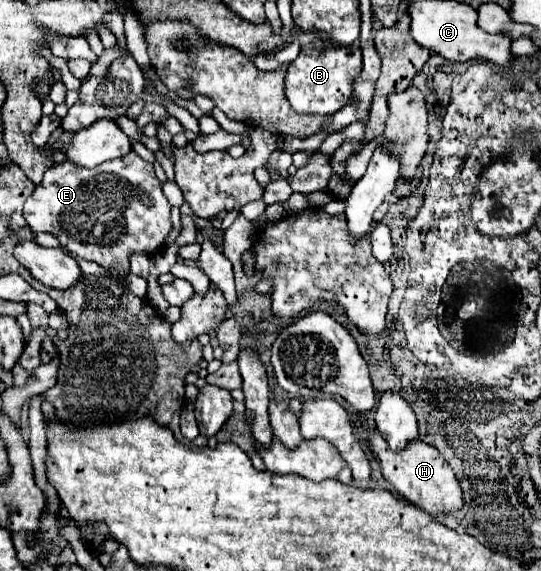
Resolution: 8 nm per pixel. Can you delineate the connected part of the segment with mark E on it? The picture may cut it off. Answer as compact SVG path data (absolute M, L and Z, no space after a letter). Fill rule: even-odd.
M129 152L91 170L75 168L69 162L49 168L25 202L23 214L31 230L53 234L71 256L95 262L107 270L129 272L131 254L153 258L165 248L165 240L173 228L169 210L171 206L153 166L139 154ZM113 178L123 184L113 184Z

